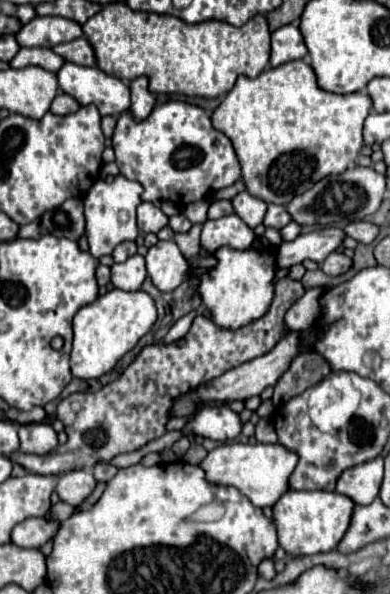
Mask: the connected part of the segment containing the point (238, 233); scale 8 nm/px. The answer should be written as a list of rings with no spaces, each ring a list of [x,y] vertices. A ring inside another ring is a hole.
[[[238,215],[208,219],[202,227],[202,247],[208,253],[214,253],[222,245],[232,249],[246,249],[254,243],[254,239],[254,231]]]

